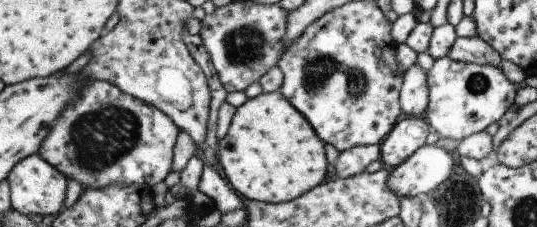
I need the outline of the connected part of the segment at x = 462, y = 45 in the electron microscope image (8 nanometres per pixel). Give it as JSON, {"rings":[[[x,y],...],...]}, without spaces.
{"rings":[[[478,34],[473,37],[458,37],[449,56],[463,63],[503,68],[503,56]]]}

